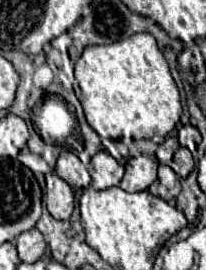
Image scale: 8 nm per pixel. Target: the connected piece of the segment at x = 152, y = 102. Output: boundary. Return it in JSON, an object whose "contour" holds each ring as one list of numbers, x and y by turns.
{"contour":[[134,34,124,42,84,48,76,60,74,76,73,89,86,120,102,138,166,136,182,116,178,86,152,34]]}

